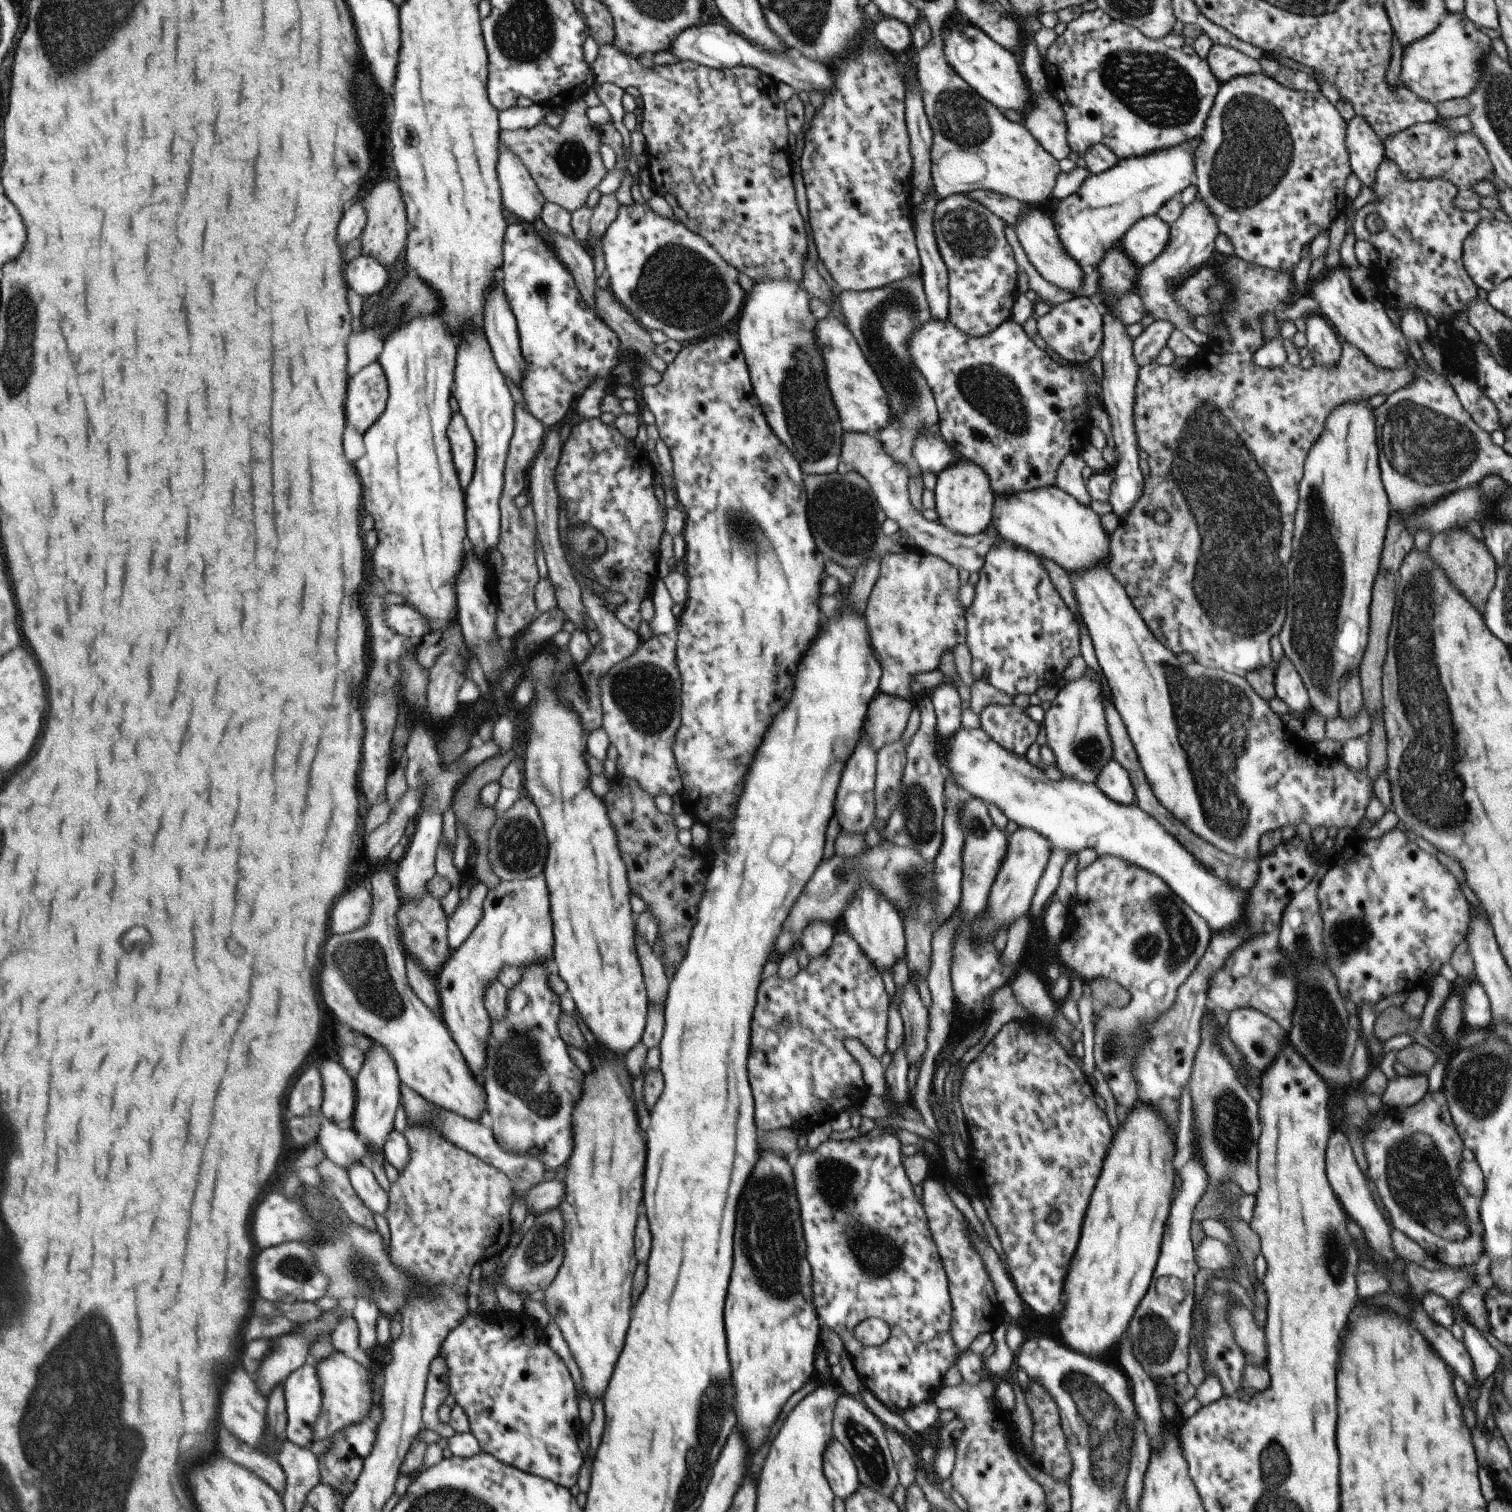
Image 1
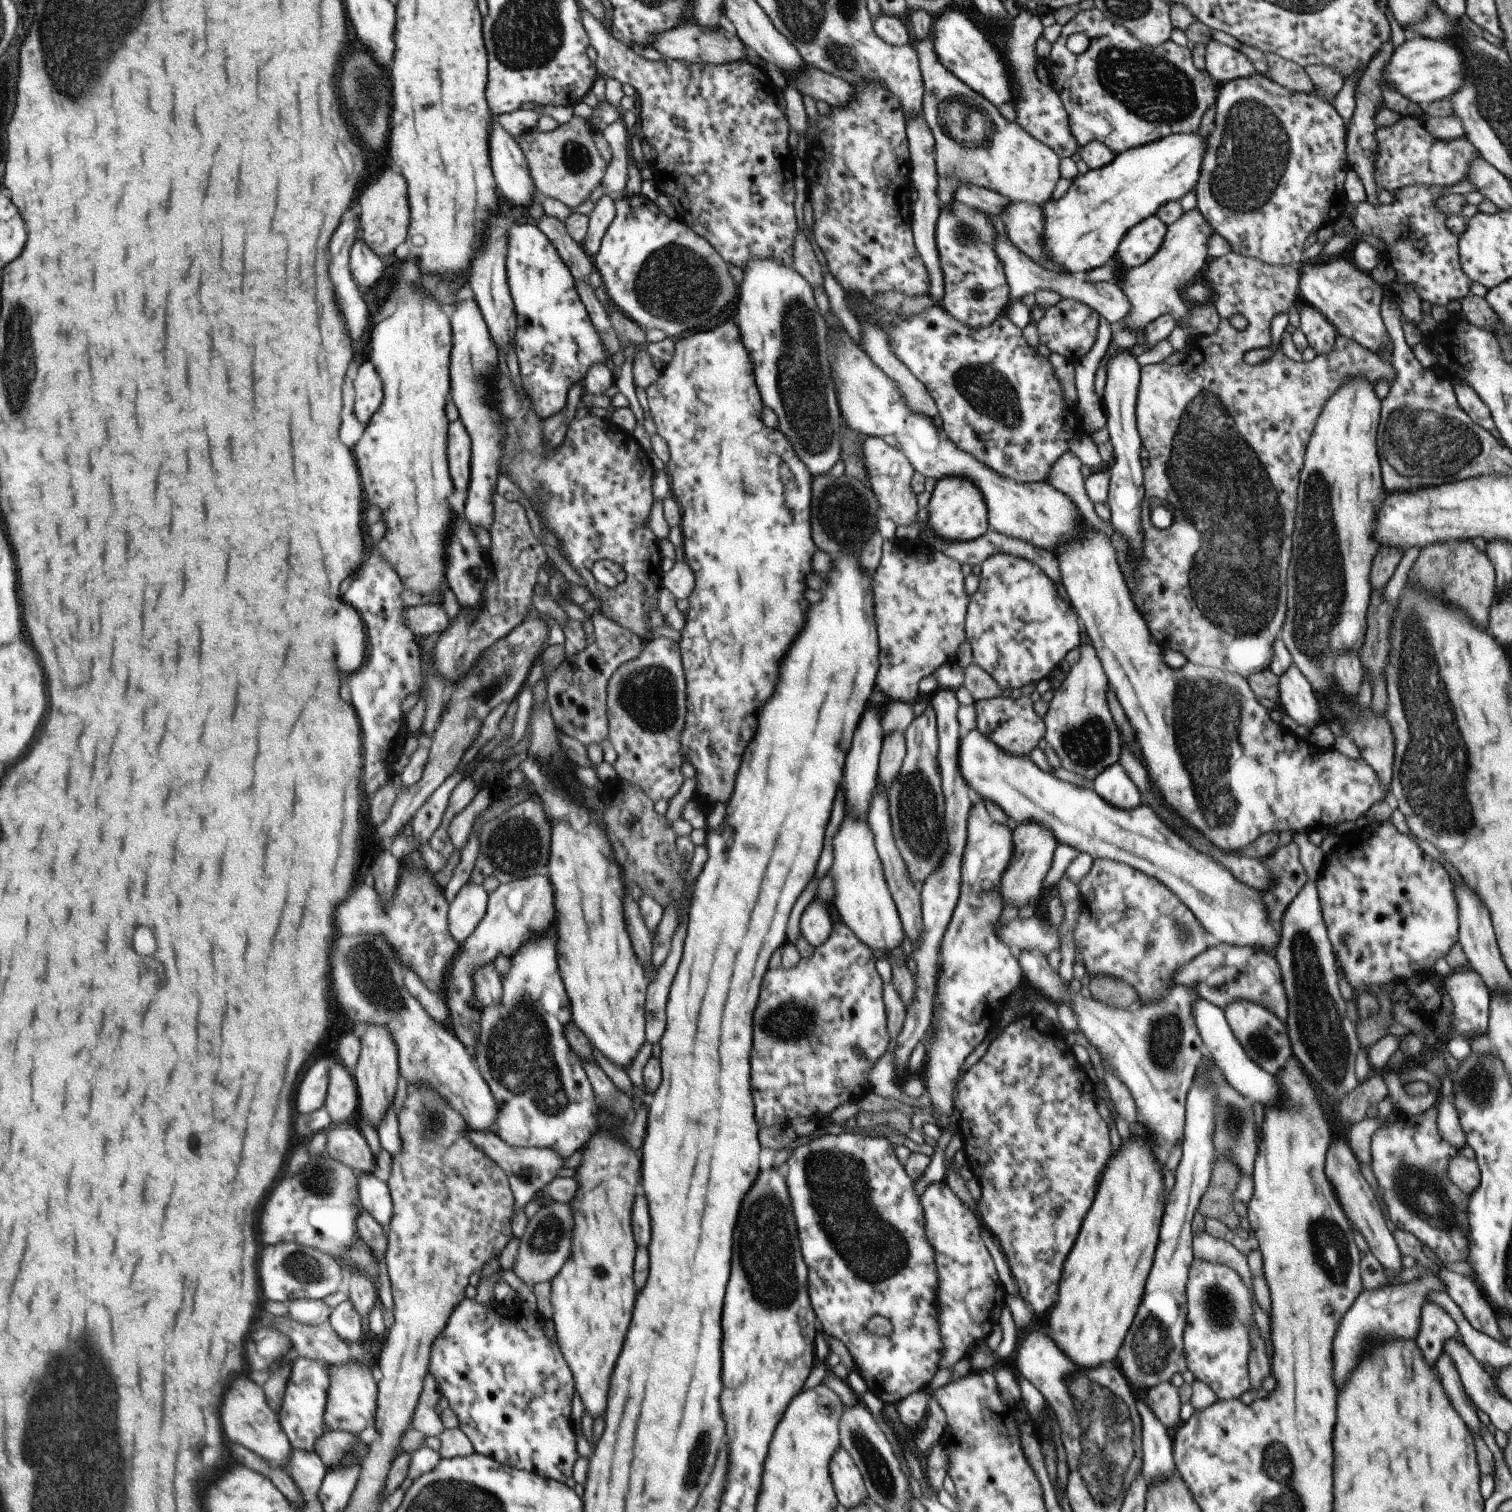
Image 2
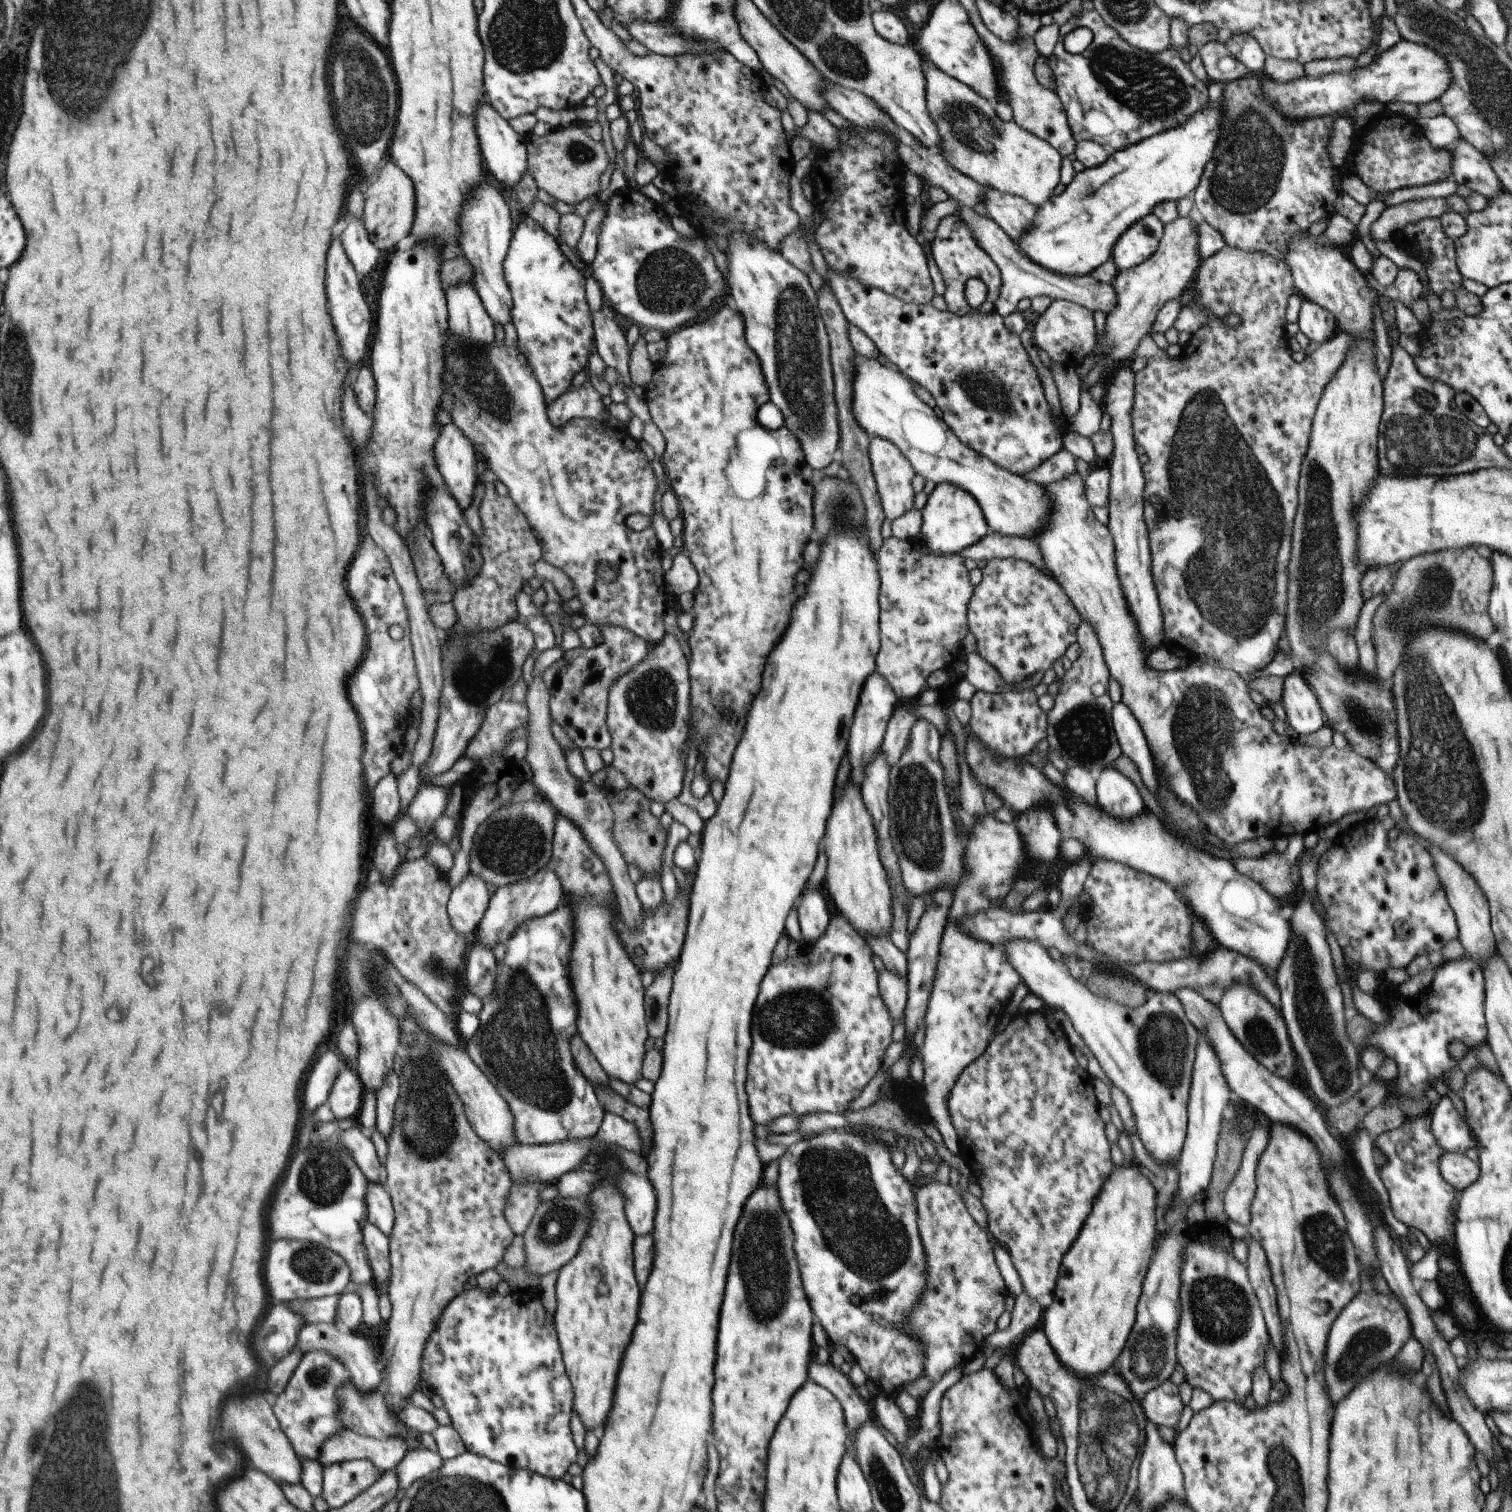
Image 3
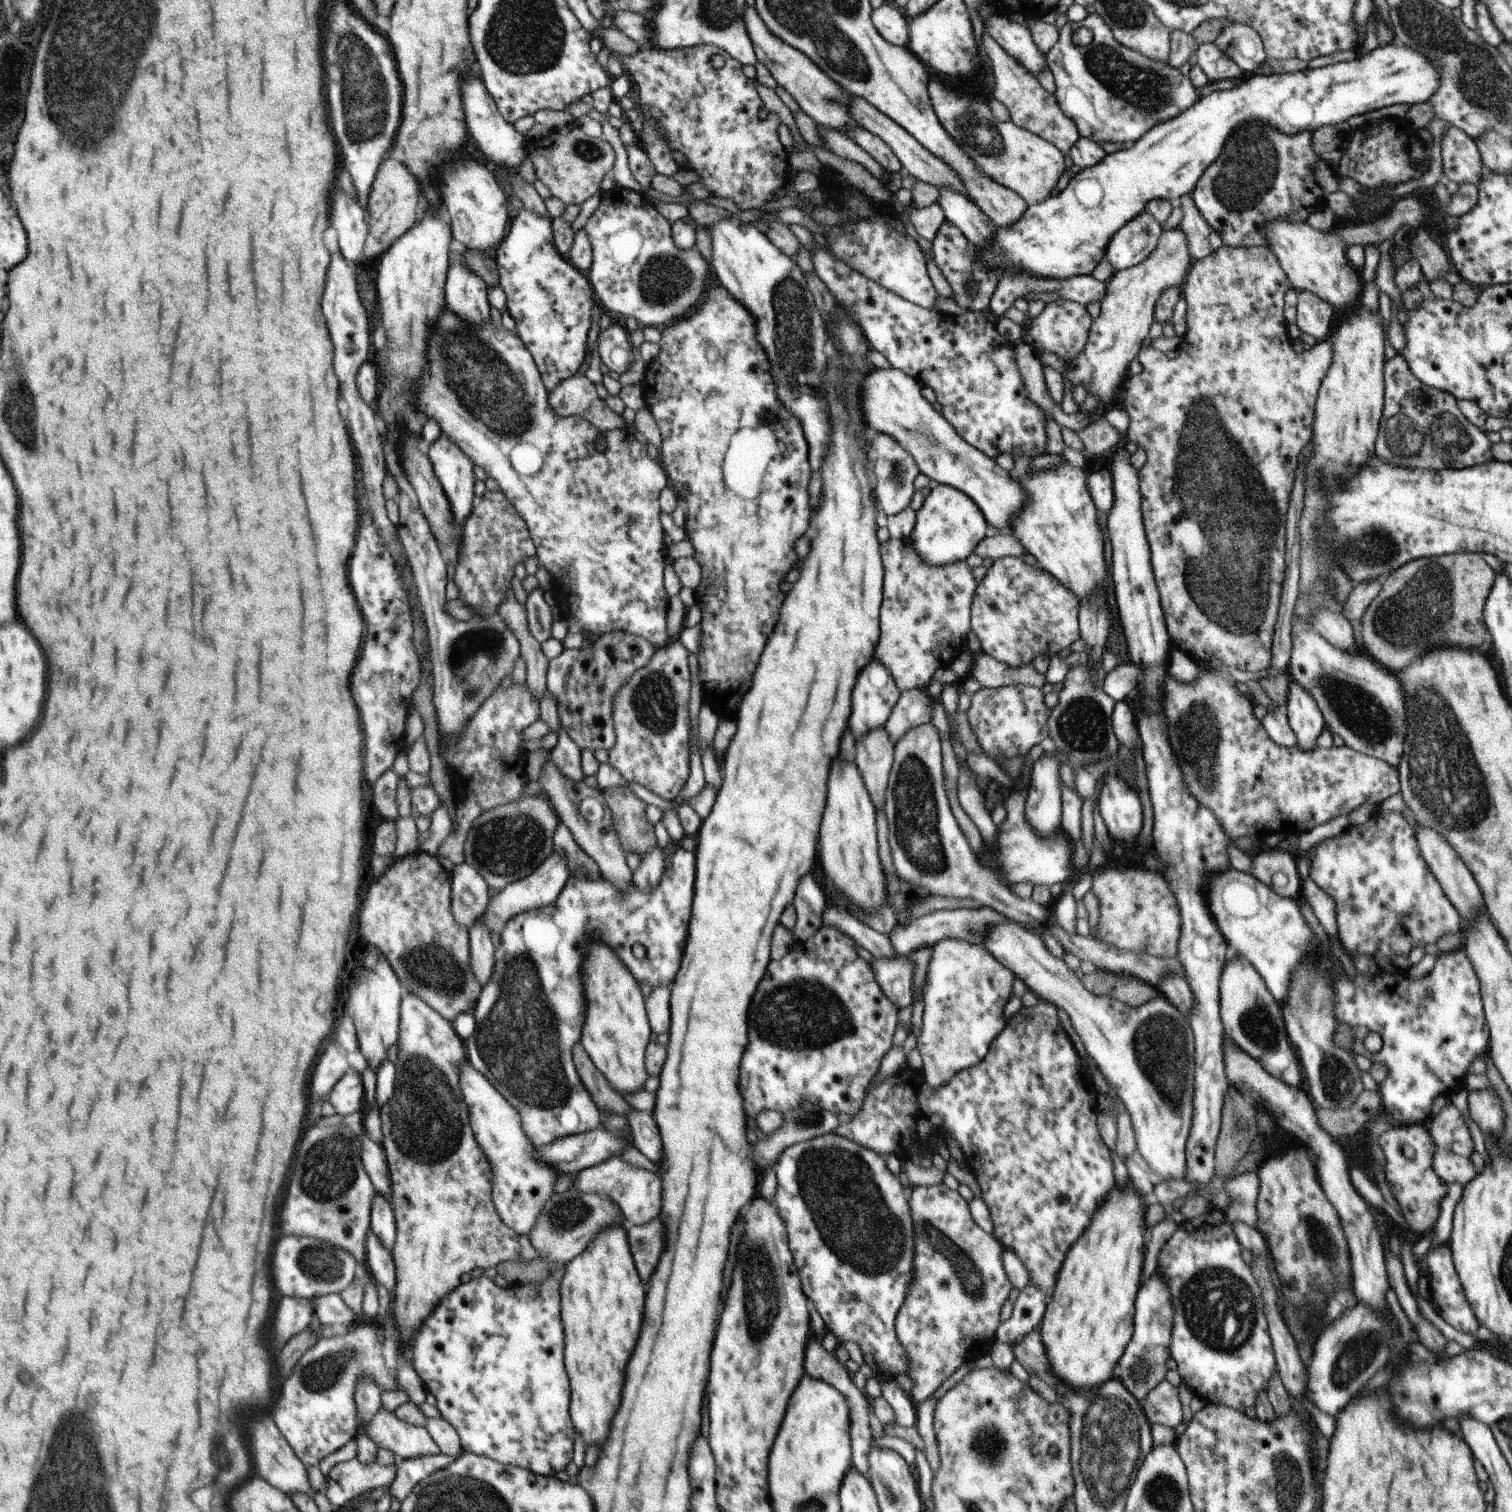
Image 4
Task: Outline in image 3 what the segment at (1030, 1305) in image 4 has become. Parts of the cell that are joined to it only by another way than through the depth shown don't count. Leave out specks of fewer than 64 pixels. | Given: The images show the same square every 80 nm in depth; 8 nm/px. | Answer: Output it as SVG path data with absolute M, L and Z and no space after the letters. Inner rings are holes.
M1025 1293L1014 1296L1013 1308L1010 1312L1009 1325L1005 1330L995 1330L986 1338L987 1350L999 1347L1007 1348L1011 1342L1021 1340L1029 1330L1041 1320L1043 1308L1037 1301L1031 1300Z

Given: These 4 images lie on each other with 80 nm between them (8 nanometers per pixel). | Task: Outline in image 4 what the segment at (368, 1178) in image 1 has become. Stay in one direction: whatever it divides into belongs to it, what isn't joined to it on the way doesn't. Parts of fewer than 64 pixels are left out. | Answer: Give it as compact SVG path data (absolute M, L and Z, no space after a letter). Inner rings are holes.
M381 1193L374 1200L370 1228L392 1252L396 1243L396 1214L391 1200Z

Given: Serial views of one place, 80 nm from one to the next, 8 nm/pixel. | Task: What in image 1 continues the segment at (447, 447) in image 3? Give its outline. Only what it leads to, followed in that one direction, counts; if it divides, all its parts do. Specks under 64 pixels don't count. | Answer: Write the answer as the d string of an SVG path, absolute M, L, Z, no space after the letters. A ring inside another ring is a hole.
M458 412L452 416L449 436L451 436L451 450L453 450L453 456L455 456L455 466L459 468L463 488L467 488L471 484L476 471L478 446L463 413Z

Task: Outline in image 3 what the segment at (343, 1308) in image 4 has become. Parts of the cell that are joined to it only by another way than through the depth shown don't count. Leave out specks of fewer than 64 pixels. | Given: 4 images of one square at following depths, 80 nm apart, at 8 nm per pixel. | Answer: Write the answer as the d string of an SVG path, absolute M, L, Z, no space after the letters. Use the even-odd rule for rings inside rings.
M337 1295L320 1299L299 1299L291 1301L290 1307L305 1323L333 1323L339 1301Z

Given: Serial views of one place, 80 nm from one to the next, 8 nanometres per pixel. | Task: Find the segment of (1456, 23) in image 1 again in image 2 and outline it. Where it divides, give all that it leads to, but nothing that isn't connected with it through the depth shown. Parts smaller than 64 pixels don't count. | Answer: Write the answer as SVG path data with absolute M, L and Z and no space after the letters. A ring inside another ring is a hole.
M1409 36L1392 52L1382 70L1391 86L1419 107L1435 100L1440 101L1459 90L1464 83L1463 59L1458 48L1445 39Z

